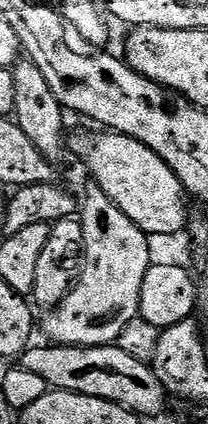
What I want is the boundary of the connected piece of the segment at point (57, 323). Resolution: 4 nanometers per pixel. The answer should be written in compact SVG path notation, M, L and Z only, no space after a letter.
M89 183L89 186L85 189L85 201L83 197L83 204L79 209L79 220L83 227L83 239L85 240L85 256L83 258L83 268L77 278L77 283L74 285L73 290L65 296L61 304L52 312L48 314L49 317L45 321L45 333L50 342L55 345L74 345L77 348L95 348L97 345L112 345L119 339L119 335L127 323L131 323L131 319L135 319L141 312L141 292L143 291L143 279L147 279L147 271L151 264L151 258L149 258L149 241L150 238L143 232L143 230L135 224L131 219L127 219L127 215L123 215L116 203L110 199L104 191L96 185L96 183Z

